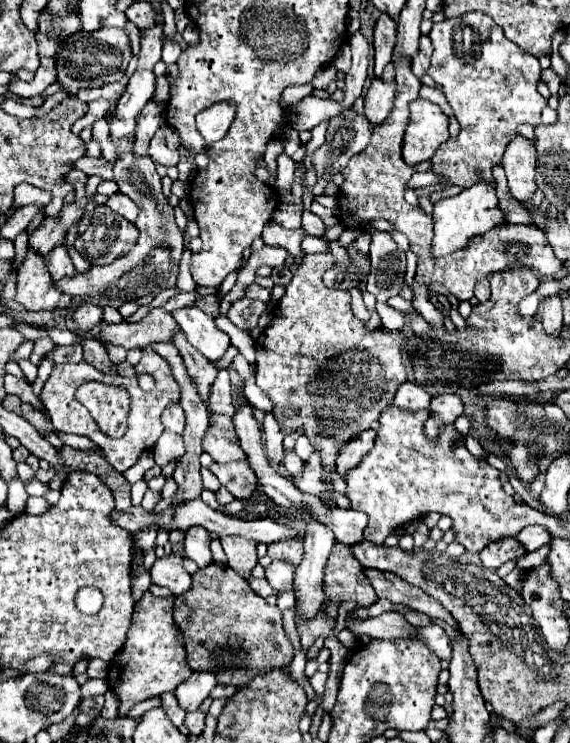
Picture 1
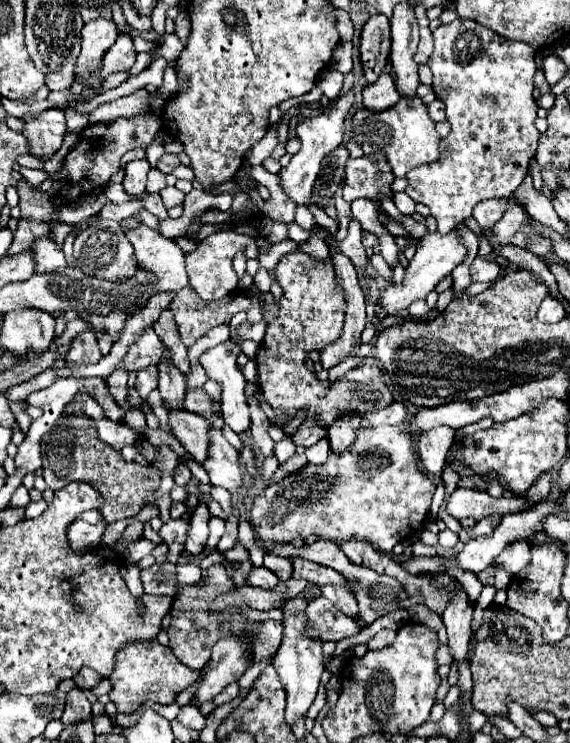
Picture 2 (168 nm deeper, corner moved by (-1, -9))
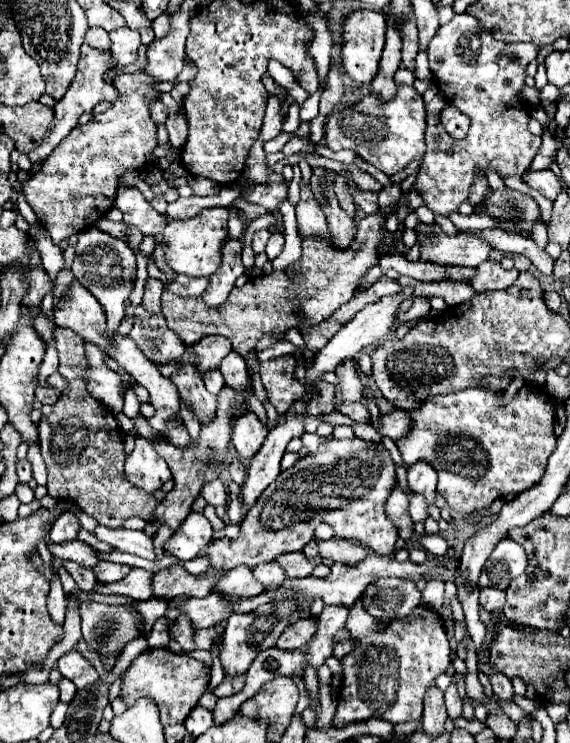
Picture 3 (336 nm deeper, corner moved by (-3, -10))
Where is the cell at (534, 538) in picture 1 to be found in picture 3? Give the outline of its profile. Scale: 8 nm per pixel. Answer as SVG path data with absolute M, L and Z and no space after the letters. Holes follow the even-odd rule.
M502 538L492 554L488 556L480 578L478 588L500 588L504 590L512 578L524 574L524 568L528 566L528 560L524 556L524 548L516 544L514 540Z

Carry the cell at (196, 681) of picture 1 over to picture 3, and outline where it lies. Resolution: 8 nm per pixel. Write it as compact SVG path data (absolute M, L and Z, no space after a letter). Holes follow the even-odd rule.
M284 600L284 602L274 602L274 604L264 604L256 608L254 612L248 614L232 614L226 624L226 632L220 642L220 662L224 666L224 672L230 676L236 674L246 674L252 660L266 648L274 646L276 634L282 632L282 628L288 624L288 616L296 610L298 600Z

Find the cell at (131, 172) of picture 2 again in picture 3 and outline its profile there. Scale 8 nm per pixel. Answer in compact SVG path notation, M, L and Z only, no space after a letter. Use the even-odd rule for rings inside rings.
M136 188L120 190L116 196L116 206L122 210L124 222L138 228L144 236L156 236L168 224L168 216L156 212Z

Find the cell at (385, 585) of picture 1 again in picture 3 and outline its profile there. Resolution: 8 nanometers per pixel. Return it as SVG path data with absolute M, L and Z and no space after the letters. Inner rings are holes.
M288 552L284 556L278 556L276 562L284 568L286 578L304 578L310 576L314 570L314 562L304 556L304 552Z

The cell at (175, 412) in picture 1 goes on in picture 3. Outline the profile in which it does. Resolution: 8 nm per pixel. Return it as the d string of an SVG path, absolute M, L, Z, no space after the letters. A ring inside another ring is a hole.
M136 306L134 316L136 316L136 322L132 326L130 338L154 364L160 366L160 364L178 360L184 354L186 344L166 326L166 320L162 314L152 314L144 310L144 306Z

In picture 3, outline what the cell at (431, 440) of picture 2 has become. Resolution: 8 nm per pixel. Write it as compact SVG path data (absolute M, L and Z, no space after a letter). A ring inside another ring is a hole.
M414 464L408 468L408 488L410 492L422 494L428 502L428 516L440 520L440 510L434 506L436 498L436 470L430 464Z

